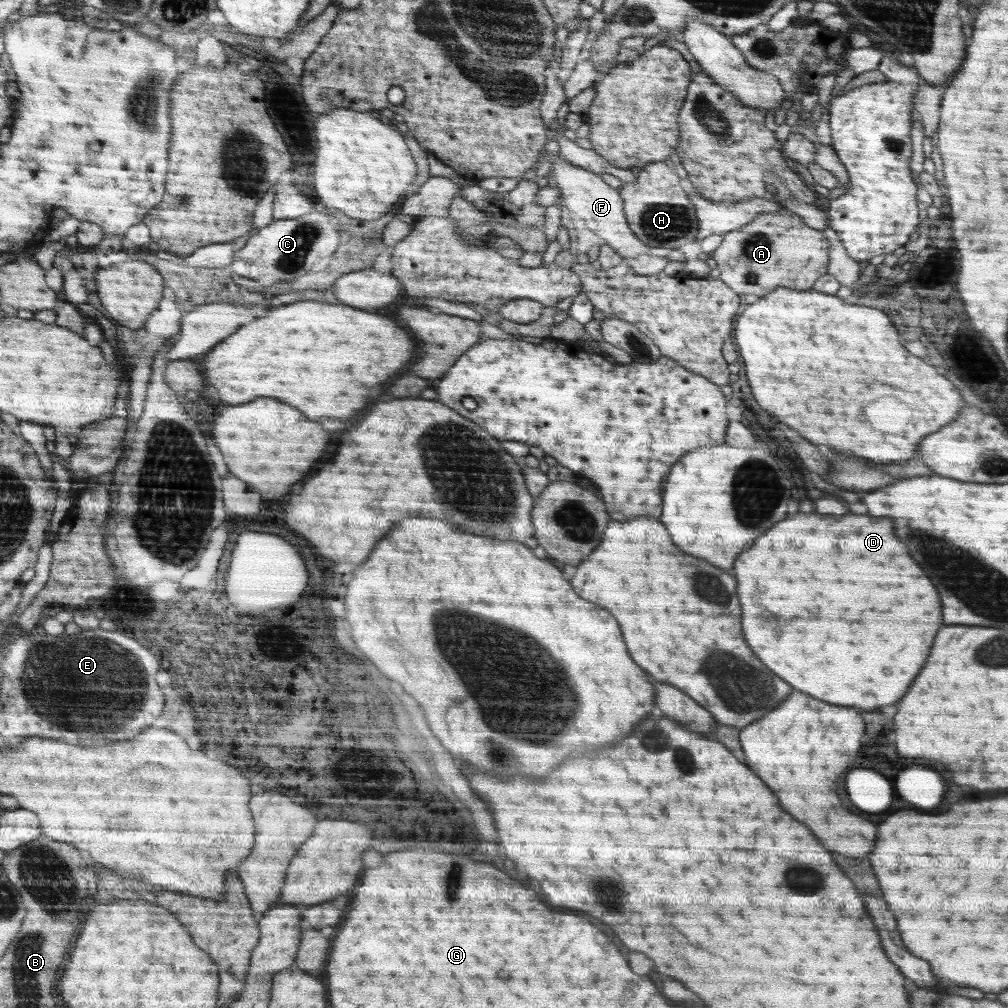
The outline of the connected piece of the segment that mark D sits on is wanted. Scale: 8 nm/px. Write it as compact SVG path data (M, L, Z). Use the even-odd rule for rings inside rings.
M794 514L786 520L782 520L780 524L776 524L776 528L770 528L764 536L760 536L760 540L756 540L756 544L744 552L744 556L740 556L740 560L736 562L734 568L734 576L736 580L740 580L740 604L744 604L744 638L748 640L748 646L752 648L752 652L756 652L756 656L760 656L760 660L764 660L764 664L768 664L768 668L772 668L772 672L776 672L782 680L788 680L788 684L792 684L796 690L800 692L808 692L810 696L816 696L818 700L828 700L828 704L840 704L840 706L858 706L864 710L876 710L882 706L890 706L894 702L898 702L910 688L912 680L918 676L918 672L922 670L922 666L926 664L926 658L930 654L934 636L938 632L938 628L942 626L942 604L940 604L940 596L938 590L934 588L934 584L930 582L930 578L924 574L924 570L912 560L912 556L908 554L908 548L896 538L894 534L894 526L892 520L876 520L872 516L864 516L864 514L846 514L846 516L834 516L834 514ZM768 562L786 562L786 564L768 564Z

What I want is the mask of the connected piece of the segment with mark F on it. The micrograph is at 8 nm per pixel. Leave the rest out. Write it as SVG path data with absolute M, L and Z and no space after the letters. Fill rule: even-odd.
M545 153L543 162L551 158L553 163L549 176L552 176L562 190L562 196L566 200L566 208L572 210L574 214L578 214L590 230L598 232L596 236L600 236L604 240L604 244L615 249L624 260L628 259L626 265L638 275L649 276L663 272L669 260L653 256L652 245L644 244L644 241L641 241L632 232L630 222L626 218L626 211L623 209L622 194L619 189L610 187L602 180L600 174L570 160L564 160L562 156L551 157L549 153Z

